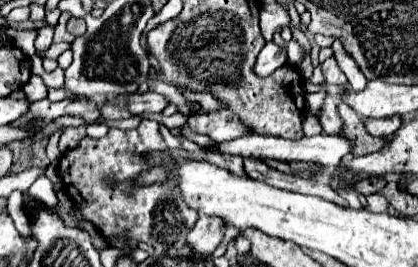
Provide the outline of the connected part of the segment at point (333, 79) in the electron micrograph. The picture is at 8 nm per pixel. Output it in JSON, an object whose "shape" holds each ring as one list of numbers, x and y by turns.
{"shape":[[334,57,326,59,322,63,322,71,324,71,324,77,326,77,326,83,324,85,338,85,338,83,346,83,346,75,340,71,338,63]]}

